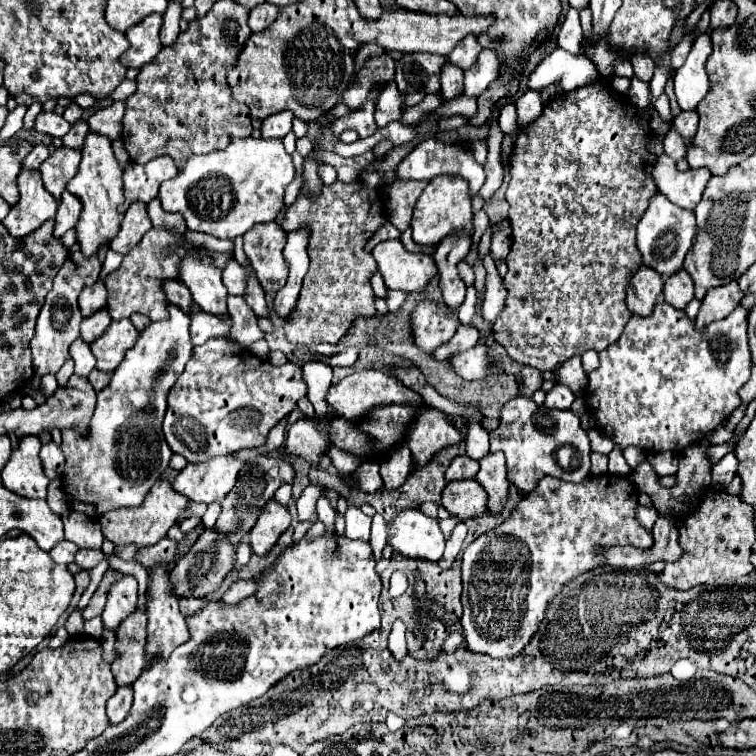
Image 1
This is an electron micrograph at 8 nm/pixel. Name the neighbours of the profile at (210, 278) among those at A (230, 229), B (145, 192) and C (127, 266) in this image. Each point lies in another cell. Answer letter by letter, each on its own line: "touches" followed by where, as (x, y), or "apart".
A: apart
B: apart
C: touches (199, 253)

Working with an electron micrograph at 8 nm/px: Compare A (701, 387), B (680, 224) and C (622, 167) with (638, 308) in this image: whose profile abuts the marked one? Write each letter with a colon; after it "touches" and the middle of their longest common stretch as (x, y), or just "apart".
A: touches (650, 313)
B: touches (654, 270)
C: touches (626, 289)

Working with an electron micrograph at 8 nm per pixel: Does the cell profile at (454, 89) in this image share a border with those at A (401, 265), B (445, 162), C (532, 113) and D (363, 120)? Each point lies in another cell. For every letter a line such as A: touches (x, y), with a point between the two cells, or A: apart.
A: apart
B: apart
C: apart
D: apart

